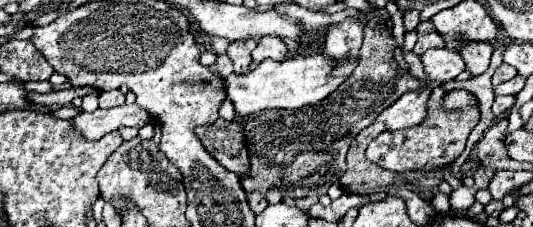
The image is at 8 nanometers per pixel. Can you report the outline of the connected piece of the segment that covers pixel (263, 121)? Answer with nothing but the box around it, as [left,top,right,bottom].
[240,17,422,211]

